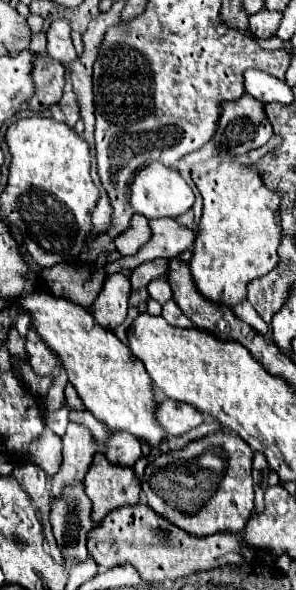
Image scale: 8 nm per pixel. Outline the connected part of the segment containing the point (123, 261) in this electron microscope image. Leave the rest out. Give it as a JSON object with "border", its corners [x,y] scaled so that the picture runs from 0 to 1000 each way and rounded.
{"border":[[[517,369],[503,373],[503,383],[510,383],[510,407],[463,427],[463,434],[409,436],[399,442],[355,447],[355,464],[375,468],[375,464],[399,463],[412,456],[453,458],[483,444],[510,444],[524,437],[584,437],[584,434],[605,434],[618,424],[639,424],[652,420],[652,407],[659,407],[659,393],[598,380],[584,369]]]}

